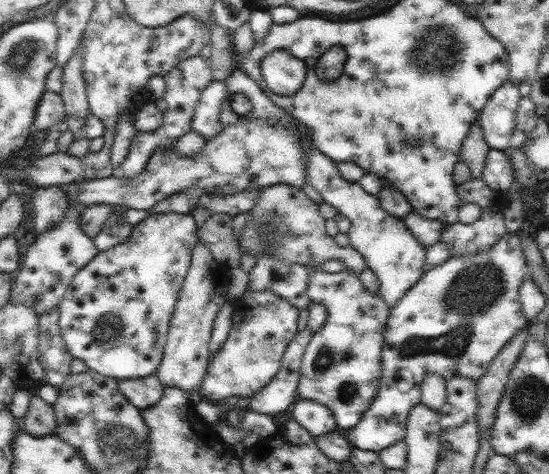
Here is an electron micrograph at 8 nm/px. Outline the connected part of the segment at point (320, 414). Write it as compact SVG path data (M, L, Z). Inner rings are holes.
M298 398L290 406L290 410L296 424L306 429L313 438L322 437L338 429L331 410L315 400Z

